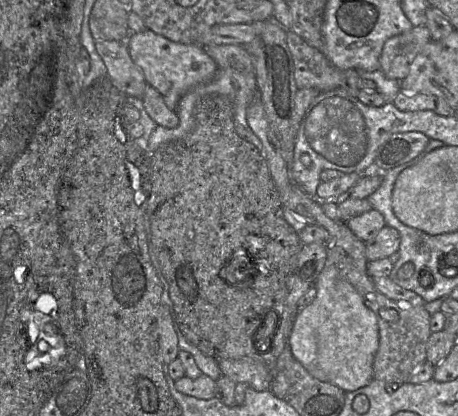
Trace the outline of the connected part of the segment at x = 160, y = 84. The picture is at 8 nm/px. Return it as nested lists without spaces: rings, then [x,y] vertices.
[[[149,29],[130,33],[126,44],[132,60],[143,72],[147,84],[155,88],[166,105],[174,111],[183,95],[199,84],[210,82],[217,74],[218,67],[214,59],[197,44],[174,42]]]

